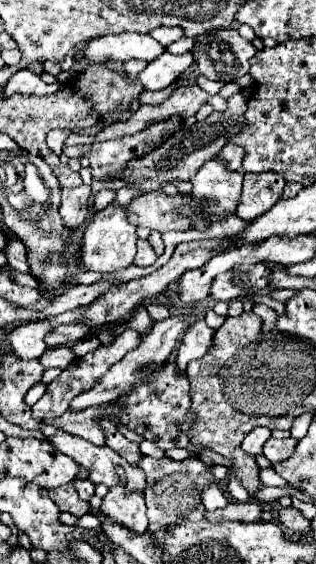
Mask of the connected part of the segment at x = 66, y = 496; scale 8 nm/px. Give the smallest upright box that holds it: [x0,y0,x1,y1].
[49,484,89,516]

